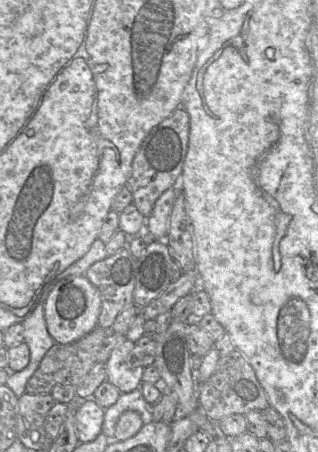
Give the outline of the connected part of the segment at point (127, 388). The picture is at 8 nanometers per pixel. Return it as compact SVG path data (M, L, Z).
M126 338L126 340L114 348L106 364L107 380L116 386L121 393L128 393L139 389L142 383L144 367L140 366L140 360L144 357L144 352L140 346Z

